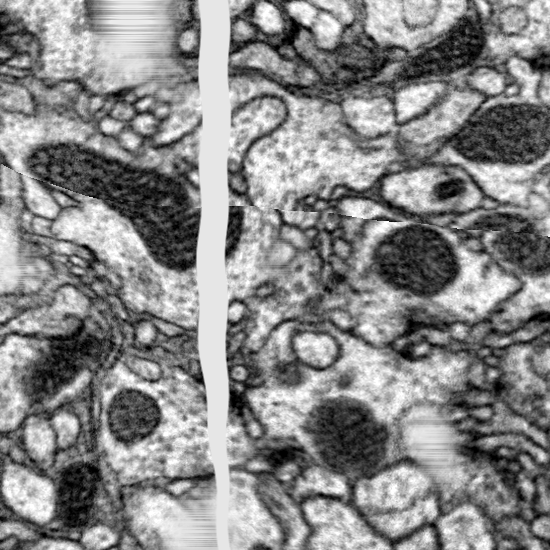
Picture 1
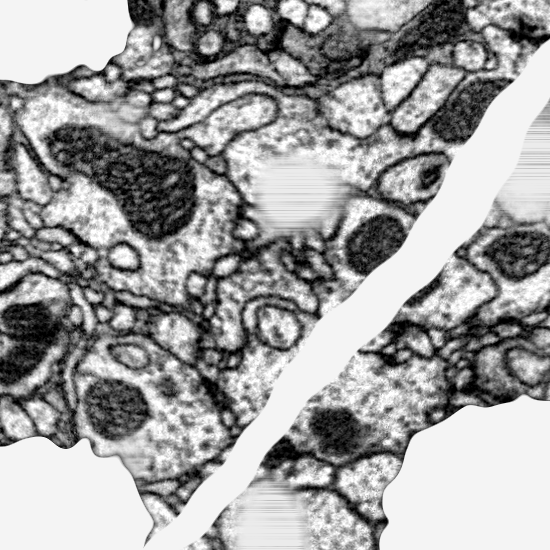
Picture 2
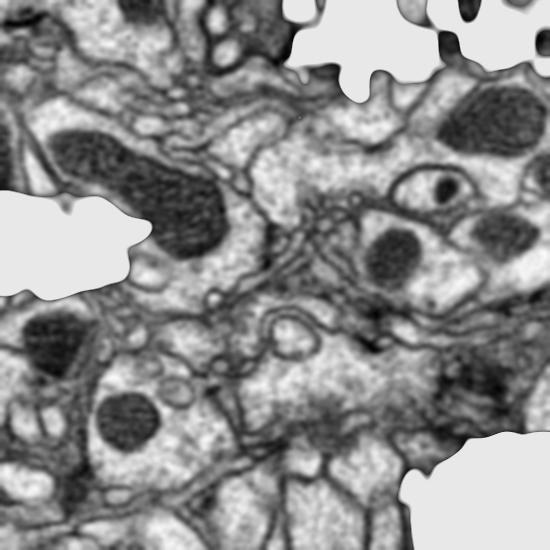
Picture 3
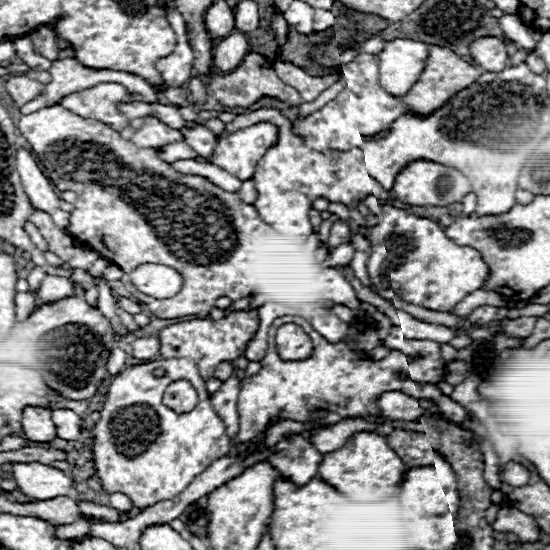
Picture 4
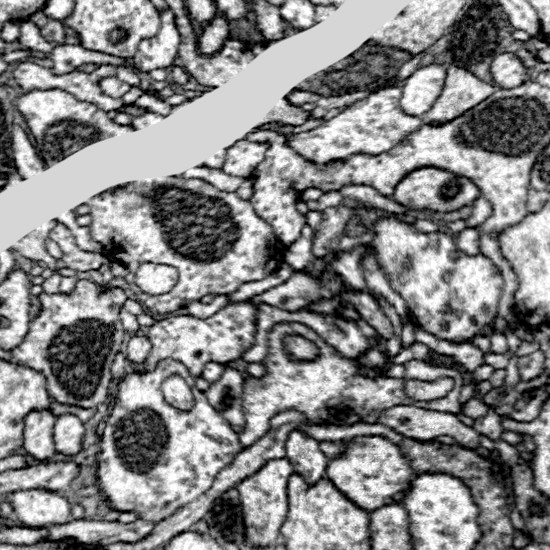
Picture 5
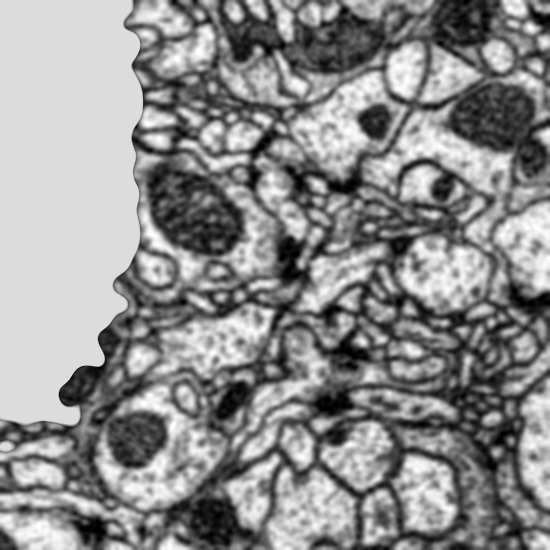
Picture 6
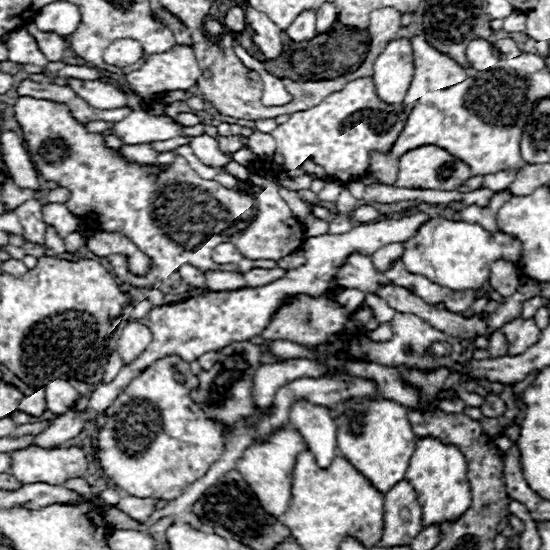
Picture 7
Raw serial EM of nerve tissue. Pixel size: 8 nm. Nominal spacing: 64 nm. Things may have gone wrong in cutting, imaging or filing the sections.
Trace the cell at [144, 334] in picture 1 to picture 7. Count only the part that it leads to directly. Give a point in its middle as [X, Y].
[135, 339]

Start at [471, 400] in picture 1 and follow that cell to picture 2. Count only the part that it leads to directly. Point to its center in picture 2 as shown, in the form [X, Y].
[459, 399]

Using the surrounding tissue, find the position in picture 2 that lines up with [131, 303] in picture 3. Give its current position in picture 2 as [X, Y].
[112, 288]

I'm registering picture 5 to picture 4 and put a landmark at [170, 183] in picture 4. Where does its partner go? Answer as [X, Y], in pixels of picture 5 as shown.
[177, 190]

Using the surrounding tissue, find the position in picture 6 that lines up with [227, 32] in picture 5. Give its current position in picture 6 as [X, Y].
[256, 40]

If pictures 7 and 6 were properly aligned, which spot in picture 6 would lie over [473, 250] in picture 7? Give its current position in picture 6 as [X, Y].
[471, 266]

